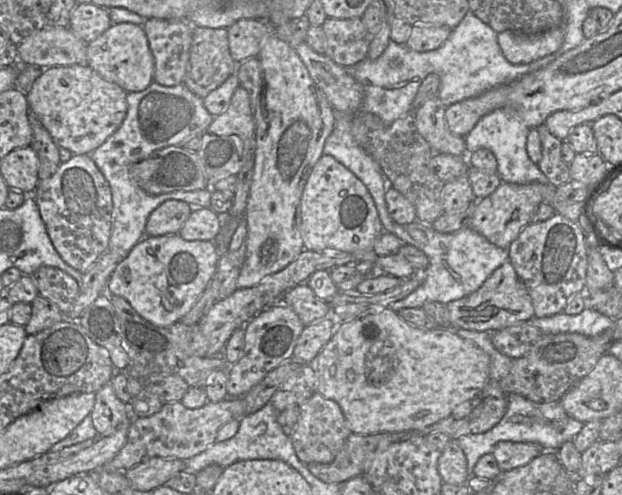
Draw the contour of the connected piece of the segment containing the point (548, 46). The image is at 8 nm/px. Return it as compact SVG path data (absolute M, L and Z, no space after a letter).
M563 23L549 31L525 35L513 31L498 33L498 44L512 64L527 64L557 51L565 38Z

